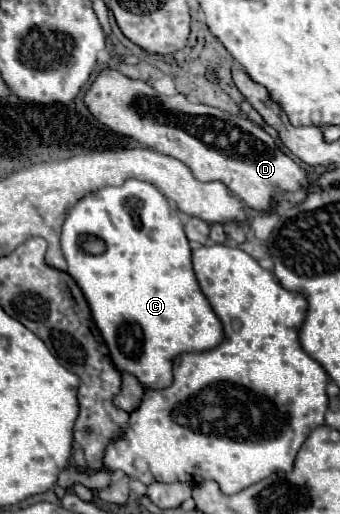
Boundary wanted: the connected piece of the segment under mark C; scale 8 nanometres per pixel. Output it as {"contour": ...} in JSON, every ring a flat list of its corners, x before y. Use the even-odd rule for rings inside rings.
{"contour":[[129,180,125,182,123,186,105,186,93,194,87,194,85,198,81,198,81,202,77,202,77,206,73,206,73,210,69,210,67,214,67,220,63,224,63,232,61,232,61,248,63,248,63,256,67,260,67,272,75,278,75,282,79,284,79,288,83,290,87,302,89,302,89,308,91,308,91,314,93,314,93,320,111,352,111,358,115,362,115,366,131,376,135,376,141,386,145,388,155,388,155,390,163,390,167,388,171,382,173,382,173,358,183,354,183,352,205,352,205,350,213,350,221,340,223,340,223,326,221,326,221,320,217,318,217,314,213,312,209,300,205,298,205,294,201,292,199,288,199,282,195,278,195,272,193,272,193,266,191,266,191,248,189,248,189,240,183,232,183,224,177,216,171,214,171,206,167,202,167,198,153,186,153,184,147,184,147,182,141,182,141,180],[91,240,99,240,103,242,103,252,99,254,91,254,85,250,85,244,89,244]]}

